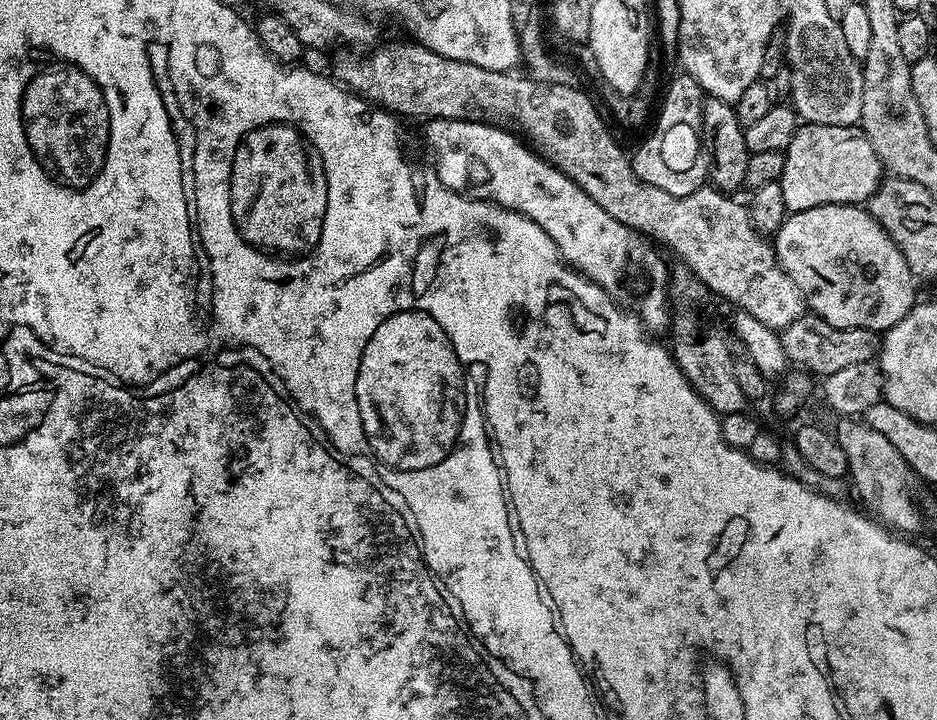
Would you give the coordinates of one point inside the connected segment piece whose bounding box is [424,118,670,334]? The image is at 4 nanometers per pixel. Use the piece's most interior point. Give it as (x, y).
(470, 153)

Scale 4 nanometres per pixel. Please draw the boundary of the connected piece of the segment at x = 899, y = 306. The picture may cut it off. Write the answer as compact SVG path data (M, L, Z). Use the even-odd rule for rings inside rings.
M827 204L826 206L814 206L810 210L793 212L786 217L782 222L782 226L774 233L774 247L782 270L791 278L794 286L798 286L807 311L813 316L830 322L830 326L835 328L865 328L866 330L874 330L878 334L883 334L889 328L893 328L898 322L902 322L902 318L906 318L906 314L910 314L910 310L918 302L918 296L916 296L917 277L912 275L902 250L893 242L890 234L886 234L886 230L882 230L882 226L878 226L878 222L868 212L867 207L859 204Z

